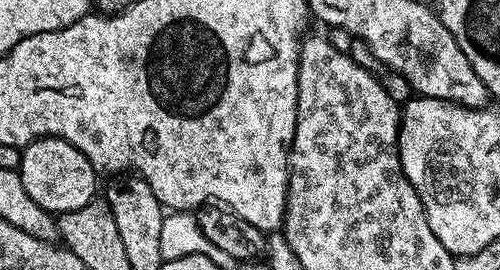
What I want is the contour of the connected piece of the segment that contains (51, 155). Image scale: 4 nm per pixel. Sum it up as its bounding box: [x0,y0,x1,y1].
[19,136,99,214]

